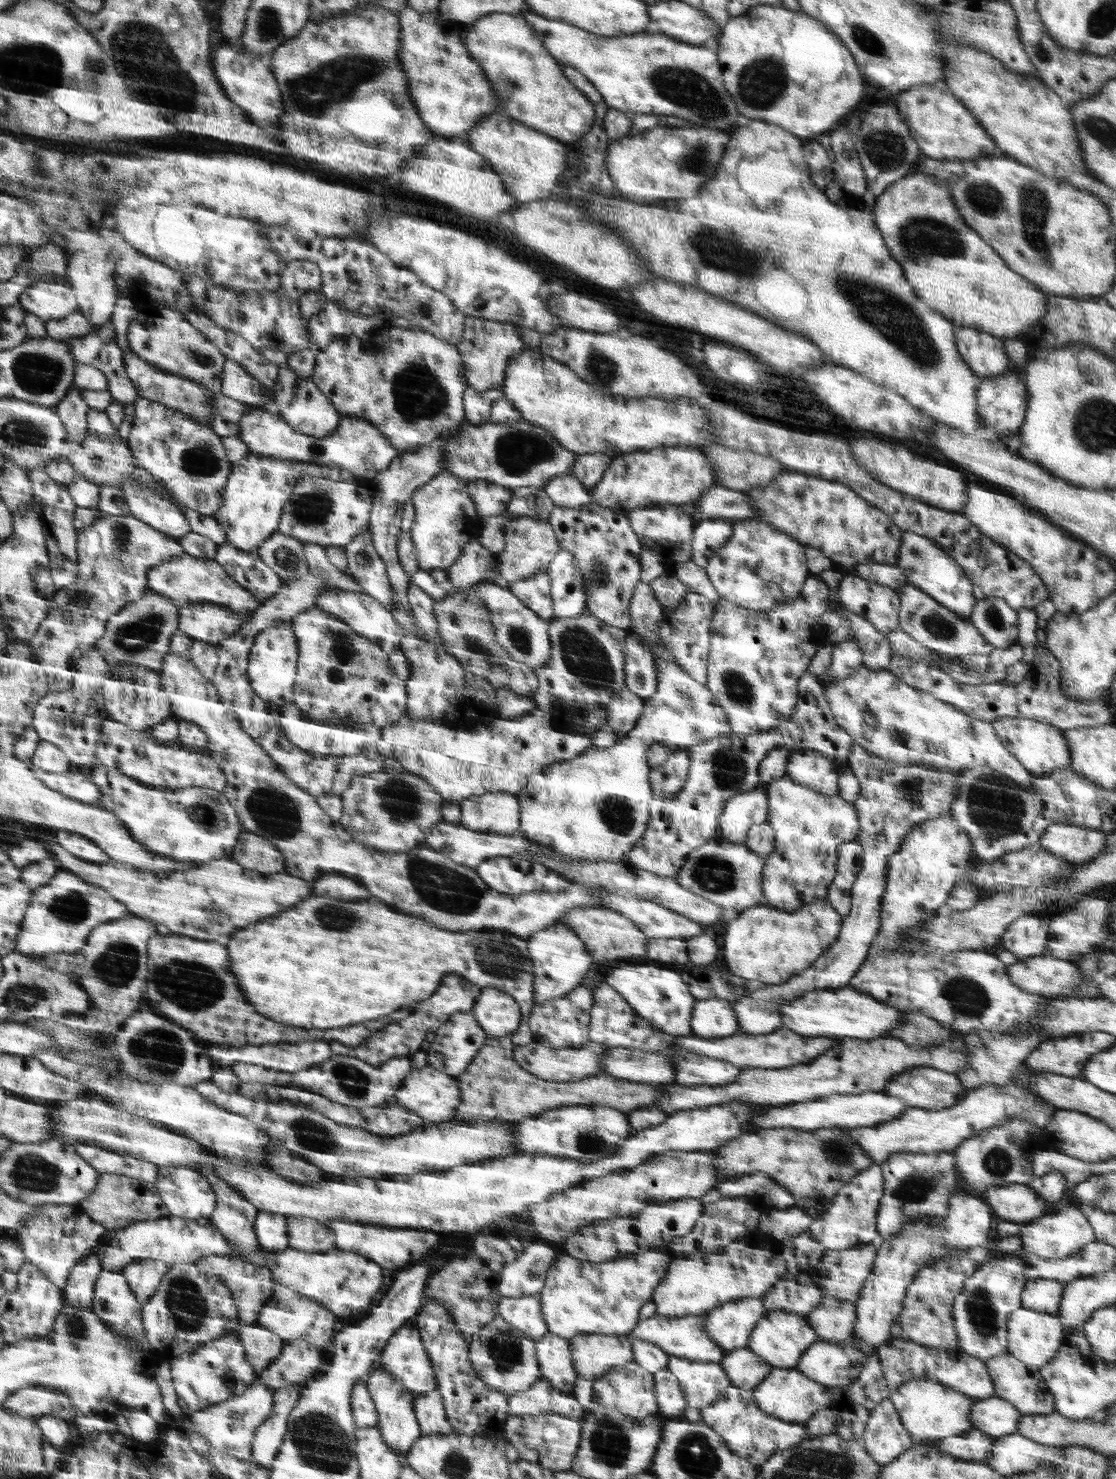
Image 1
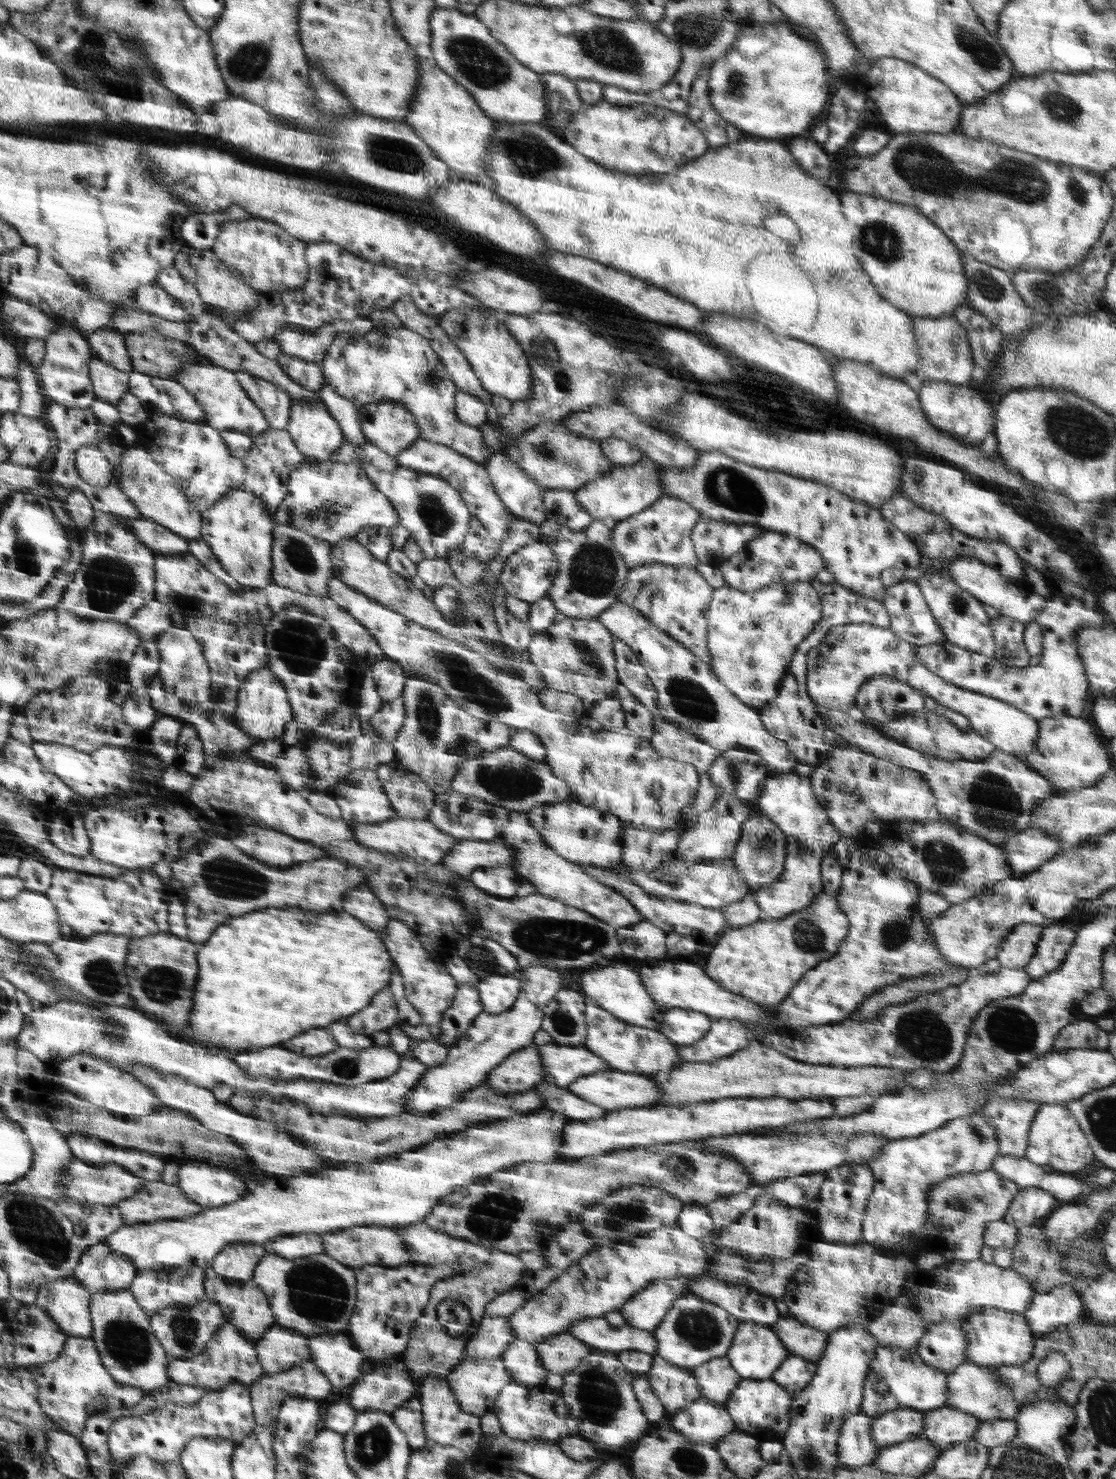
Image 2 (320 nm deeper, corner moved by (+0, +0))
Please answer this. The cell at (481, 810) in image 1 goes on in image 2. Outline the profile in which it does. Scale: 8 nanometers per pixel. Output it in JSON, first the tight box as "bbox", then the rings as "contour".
{"bbox":[427,792,642,928],"contour":[[[446,792],[435,799],[435,806],[428,813],[427,821],[431,822],[440,832],[445,832],[460,841],[464,840],[505,840],[516,849],[516,863],[513,870],[523,876],[524,880],[535,885],[535,892],[563,901],[565,905],[583,909],[601,921],[607,921],[614,928],[636,924],[642,916],[635,905],[616,892],[610,885],[604,884],[576,863],[558,856],[554,849],[543,839],[543,836],[531,824],[525,813],[509,811],[499,805],[477,799],[476,796]]]}

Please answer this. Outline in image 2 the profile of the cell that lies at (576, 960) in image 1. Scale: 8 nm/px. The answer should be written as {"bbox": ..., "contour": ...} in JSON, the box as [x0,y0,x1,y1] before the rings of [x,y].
{"bbox":[407,965,565,1114],"contour":[[[538,965],[518,970],[517,974],[522,982],[518,1002],[510,1011],[500,1015],[491,1015],[484,1011],[478,1014],[474,1026],[467,1028],[455,1044],[447,1049],[446,1062],[440,1066],[429,1067],[429,1070],[419,1078],[419,1083],[416,1083],[407,1094],[407,1114],[431,1114],[459,1102],[462,1094],[483,1082],[504,1059],[522,1047],[534,1044],[534,1034],[542,1028],[547,1004],[551,1003],[565,987],[556,968]]]}

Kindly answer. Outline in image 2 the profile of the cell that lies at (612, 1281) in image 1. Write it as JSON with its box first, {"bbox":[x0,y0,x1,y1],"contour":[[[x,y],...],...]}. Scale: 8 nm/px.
{"bbox":[507,1226,710,1344],"contour":[[[678,1226],[660,1228],[628,1244],[623,1242],[594,1248],[584,1259],[572,1263],[539,1295],[529,1298],[508,1315],[507,1321],[516,1339],[536,1344],[544,1338],[566,1333],[580,1319],[603,1317],[620,1310],[627,1300],[660,1279],[698,1276],[708,1269],[708,1263],[710,1255],[704,1240],[688,1236]]]}

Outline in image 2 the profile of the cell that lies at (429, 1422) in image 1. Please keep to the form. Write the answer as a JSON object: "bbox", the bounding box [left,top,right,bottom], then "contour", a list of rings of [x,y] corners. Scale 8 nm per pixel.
{"bbox":[391,1399,429,1452],"contour":[[[410,1399],[391,1413],[391,1417],[406,1438],[413,1452],[429,1445],[423,1428],[423,1409],[419,1399]]]}

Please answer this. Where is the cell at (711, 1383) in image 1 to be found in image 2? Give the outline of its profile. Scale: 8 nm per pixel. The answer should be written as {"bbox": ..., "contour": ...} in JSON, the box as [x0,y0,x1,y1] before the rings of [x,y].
{"bbox":[647,1354,701,1415],"contour":[[[654,1354],[647,1374],[655,1395],[662,1401],[668,1413],[675,1415],[701,1398],[700,1387],[692,1368],[680,1367]]]}

